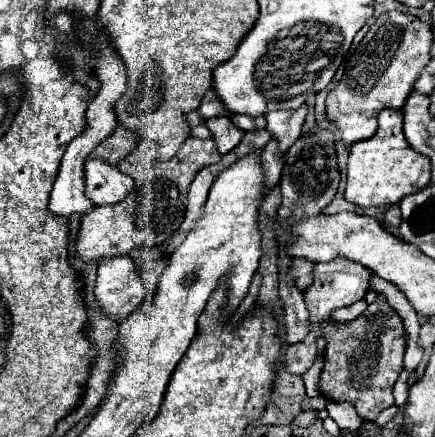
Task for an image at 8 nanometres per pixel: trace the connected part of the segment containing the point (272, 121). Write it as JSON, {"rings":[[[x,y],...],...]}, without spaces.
{"rings":[[[301,105],[299,109],[291,111],[271,111],[265,115],[267,129],[279,141],[281,153],[285,153],[301,135],[305,115],[307,115],[307,105]]]}

